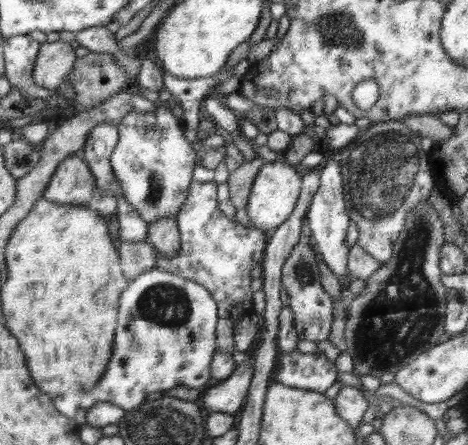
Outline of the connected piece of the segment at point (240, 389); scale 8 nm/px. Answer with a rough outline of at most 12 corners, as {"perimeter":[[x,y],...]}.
{"perimeter":[[243,356],[231,377],[204,392],[210,413],[242,408],[252,360]]}

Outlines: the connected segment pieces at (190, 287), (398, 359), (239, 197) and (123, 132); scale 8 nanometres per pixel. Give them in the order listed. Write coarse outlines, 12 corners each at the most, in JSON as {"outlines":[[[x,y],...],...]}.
{"outlines":[[[157,267],[119,300],[116,356],[56,408],[82,427],[174,386],[216,352],[210,290]],[[427,200],[347,306],[357,375],[396,375],[445,333],[444,230]],[[256,156],[229,176],[236,209],[246,208],[251,186],[265,160]],[[163,106],[117,124],[111,165],[148,223],[177,218],[196,154]]]}

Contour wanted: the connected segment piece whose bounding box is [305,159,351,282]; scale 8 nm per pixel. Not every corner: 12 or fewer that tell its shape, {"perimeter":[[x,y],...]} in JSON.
{"perimeter":[[326,159],[305,218],[327,267],[348,276],[351,218],[343,176]]}

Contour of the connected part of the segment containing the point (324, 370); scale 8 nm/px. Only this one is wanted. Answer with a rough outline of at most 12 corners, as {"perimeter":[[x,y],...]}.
{"perimeter":[[280,351],[272,381],[318,393],[337,382],[334,362]]}

